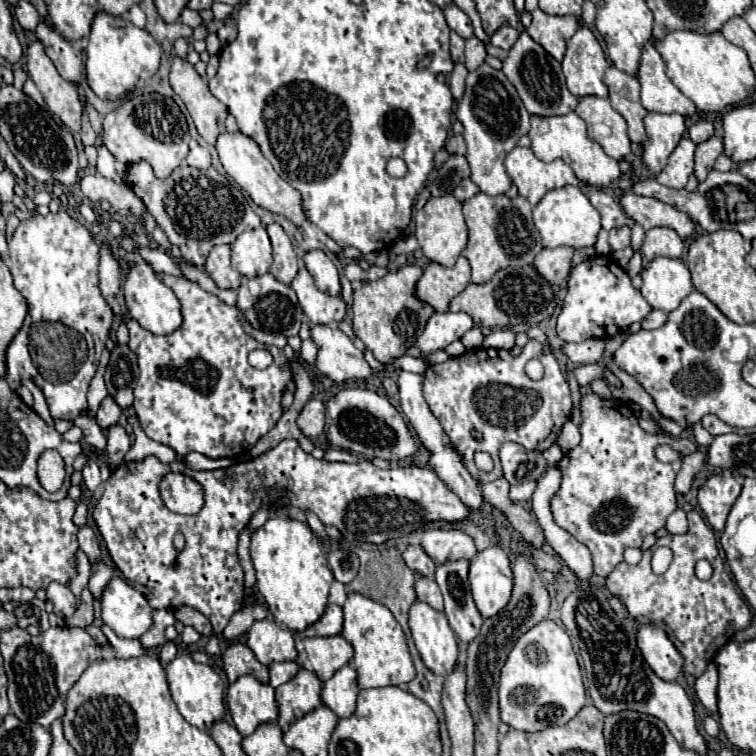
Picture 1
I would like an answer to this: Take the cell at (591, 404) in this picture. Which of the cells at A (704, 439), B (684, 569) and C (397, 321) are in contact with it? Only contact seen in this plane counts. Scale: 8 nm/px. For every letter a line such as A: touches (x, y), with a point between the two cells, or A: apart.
A: touches (693, 440)
B: touches (613, 568)
C: apart

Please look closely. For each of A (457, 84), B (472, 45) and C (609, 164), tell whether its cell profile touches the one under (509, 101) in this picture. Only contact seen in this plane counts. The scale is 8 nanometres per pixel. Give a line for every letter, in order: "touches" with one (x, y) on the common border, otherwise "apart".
A: touches (464, 86)
B: touches (476, 67)
C: touches (529, 124)

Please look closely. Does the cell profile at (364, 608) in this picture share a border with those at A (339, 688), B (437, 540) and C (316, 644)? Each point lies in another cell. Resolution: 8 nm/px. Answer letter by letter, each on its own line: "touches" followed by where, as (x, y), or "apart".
A: touches (356, 675)
B: apart
C: touches (350, 644)

